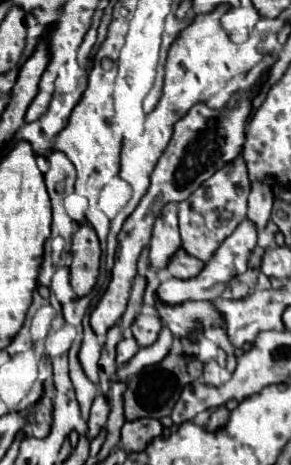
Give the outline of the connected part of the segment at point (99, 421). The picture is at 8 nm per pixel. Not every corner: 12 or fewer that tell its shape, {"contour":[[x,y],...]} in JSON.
{"contour":[[96,396],[90,420],[88,436],[96,438],[104,428],[110,404],[106,396]]}

